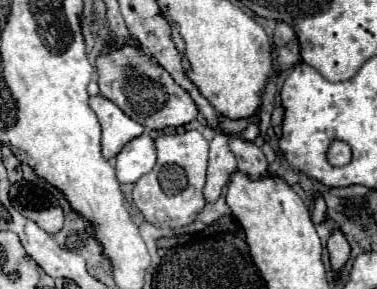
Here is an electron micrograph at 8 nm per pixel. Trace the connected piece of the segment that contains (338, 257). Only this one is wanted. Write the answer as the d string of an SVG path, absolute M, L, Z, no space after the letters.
M335 232L329 238L327 248L329 248L329 254L331 254L331 266L333 266L333 270L343 270L347 258L349 258L349 252L351 252L345 236L341 232Z

